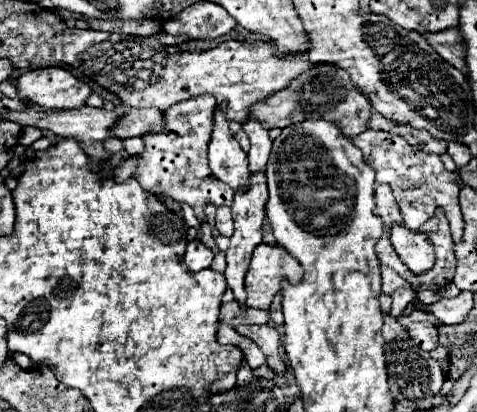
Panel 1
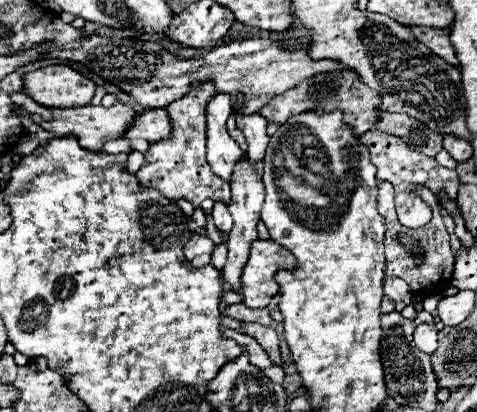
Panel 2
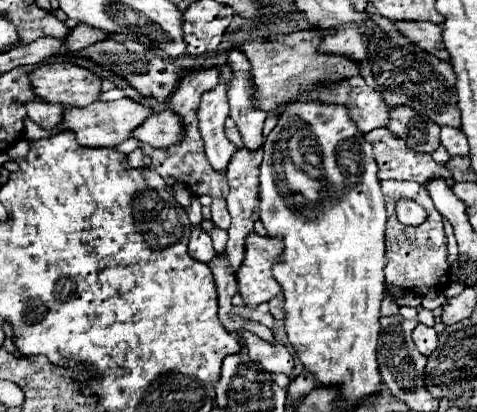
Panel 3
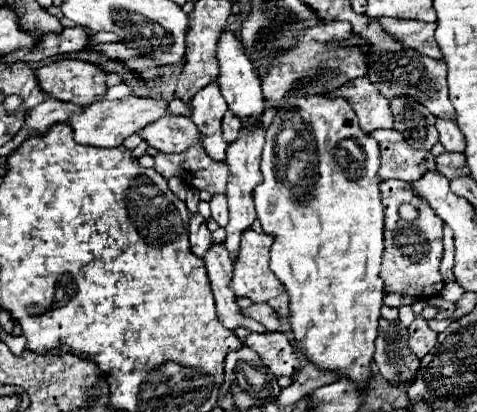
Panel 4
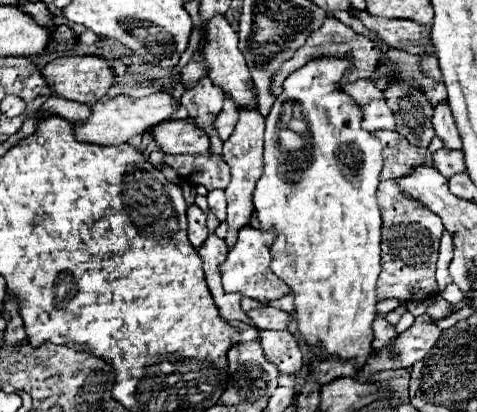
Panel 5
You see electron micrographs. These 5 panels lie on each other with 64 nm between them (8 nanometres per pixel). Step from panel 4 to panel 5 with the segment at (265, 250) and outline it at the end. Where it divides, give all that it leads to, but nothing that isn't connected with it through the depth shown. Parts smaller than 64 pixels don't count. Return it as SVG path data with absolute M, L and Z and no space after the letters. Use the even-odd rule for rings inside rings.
M252 226L240 230L236 246L228 252L226 262L220 266L222 284L226 292L240 292L242 296L254 298L258 302L270 302L290 292L290 288L270 270L270 260L272 260L270 246L274 242L274 236L276 236L274 230L254 230Z

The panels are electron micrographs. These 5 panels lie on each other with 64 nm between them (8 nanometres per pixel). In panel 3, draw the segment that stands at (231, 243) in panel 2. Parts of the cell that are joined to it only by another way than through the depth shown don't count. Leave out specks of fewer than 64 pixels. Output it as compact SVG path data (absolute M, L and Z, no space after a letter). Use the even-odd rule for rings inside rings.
M240 148L232 160L230 160L230 166L228 166L228 184L230 184L230 194L226 198L228 202L228 212L232 216L232 226L228 230L228 246L226 246L226 254L228 254L228 260L230 260L230 272L236 274L236 268L240 268L242 260L244 260L244 242L246 242L246 236L254 232L254 222L260 218L260 182L258 182L258 176L260 176L260 162L262 162L262 152L250 152L246 148Z

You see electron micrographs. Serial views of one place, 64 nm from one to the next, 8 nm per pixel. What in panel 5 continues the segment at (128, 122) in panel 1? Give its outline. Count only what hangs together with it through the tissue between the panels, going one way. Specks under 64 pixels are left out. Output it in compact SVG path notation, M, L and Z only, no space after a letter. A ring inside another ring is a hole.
M164 120L148 130L164 154L210 154L208 136L186 120Z

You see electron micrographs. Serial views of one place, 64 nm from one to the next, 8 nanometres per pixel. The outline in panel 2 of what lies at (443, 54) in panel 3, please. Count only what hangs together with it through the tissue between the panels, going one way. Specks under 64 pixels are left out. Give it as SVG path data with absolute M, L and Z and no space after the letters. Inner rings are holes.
M410 28L414 32L414 36L424 42L434 54L438 54L440 58L444 58L448 64L456 66L458 68L458 60L456 60L456 54L454 54L454 48L452 48L452 42L448 40L448 32L450 28Z

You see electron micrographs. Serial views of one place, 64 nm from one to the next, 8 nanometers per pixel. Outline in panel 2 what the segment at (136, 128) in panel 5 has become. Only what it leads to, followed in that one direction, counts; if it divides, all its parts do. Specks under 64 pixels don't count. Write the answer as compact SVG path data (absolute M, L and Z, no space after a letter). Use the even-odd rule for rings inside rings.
M116 102L112 108L104 108L104 106L80 106L80 108L60 108L54 110L50 120L44 120L42 116L34 114L32 122L40 124L44 130L52 132L54 136L76 136L82 148L88 148L90 152L102 152L102 146L106 140L112 138L122 138L126 128L132 124L132 120L136 118L136 112L130 106L124 106L120 102Z

